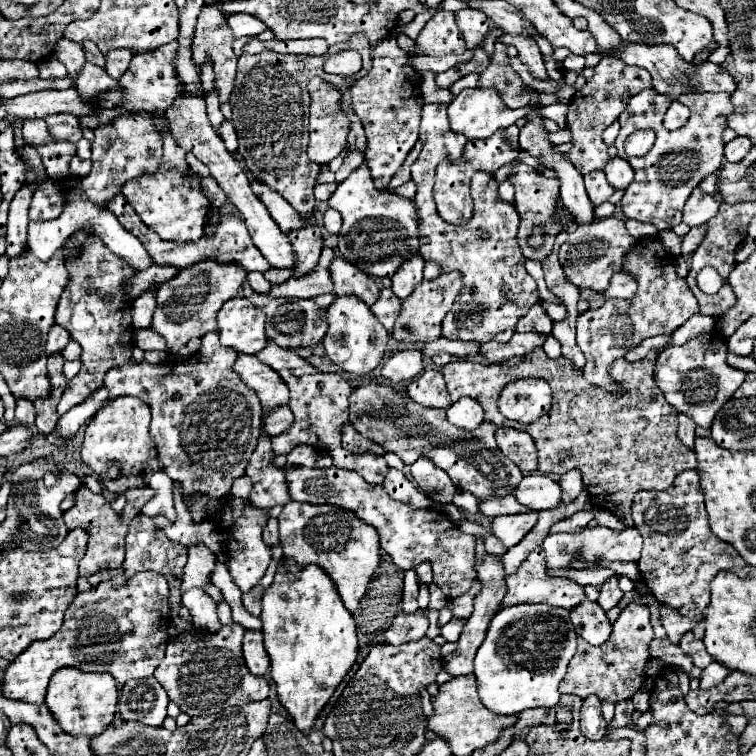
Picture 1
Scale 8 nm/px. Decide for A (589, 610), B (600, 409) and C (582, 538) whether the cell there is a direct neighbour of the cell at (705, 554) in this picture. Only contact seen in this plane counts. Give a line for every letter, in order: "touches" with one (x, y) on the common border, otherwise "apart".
A: apart
B: touches (664, 489)
C: touches (642, 542)

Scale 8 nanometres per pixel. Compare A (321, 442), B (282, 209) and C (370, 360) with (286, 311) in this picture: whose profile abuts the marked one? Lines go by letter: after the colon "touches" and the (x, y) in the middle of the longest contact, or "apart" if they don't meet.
A: touches (289, 348)
B: apart
C: touches (327, 320)

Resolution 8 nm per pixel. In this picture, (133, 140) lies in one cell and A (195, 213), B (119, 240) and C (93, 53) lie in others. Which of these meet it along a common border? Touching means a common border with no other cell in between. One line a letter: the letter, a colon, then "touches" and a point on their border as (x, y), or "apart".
A: touches (161, 132)
B: touches (90, 199)
C: apart

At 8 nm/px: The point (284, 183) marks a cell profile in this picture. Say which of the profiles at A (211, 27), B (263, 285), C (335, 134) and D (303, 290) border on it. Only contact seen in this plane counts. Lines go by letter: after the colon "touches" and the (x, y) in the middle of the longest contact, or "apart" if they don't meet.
A: touches (235, 79)
B: apart
C: touches (308, 121)
D: touches (315, 264)

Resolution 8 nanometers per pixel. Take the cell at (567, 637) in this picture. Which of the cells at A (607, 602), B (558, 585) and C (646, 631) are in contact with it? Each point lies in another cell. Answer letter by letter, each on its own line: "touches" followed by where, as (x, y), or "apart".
A: apart
B: touches (538, 603)
C: touches (567, 666)

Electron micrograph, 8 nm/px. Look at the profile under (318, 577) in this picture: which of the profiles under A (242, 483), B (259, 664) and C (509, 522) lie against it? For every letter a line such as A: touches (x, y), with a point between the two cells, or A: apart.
A: apart
B: touches (266, 650)
C: apart

